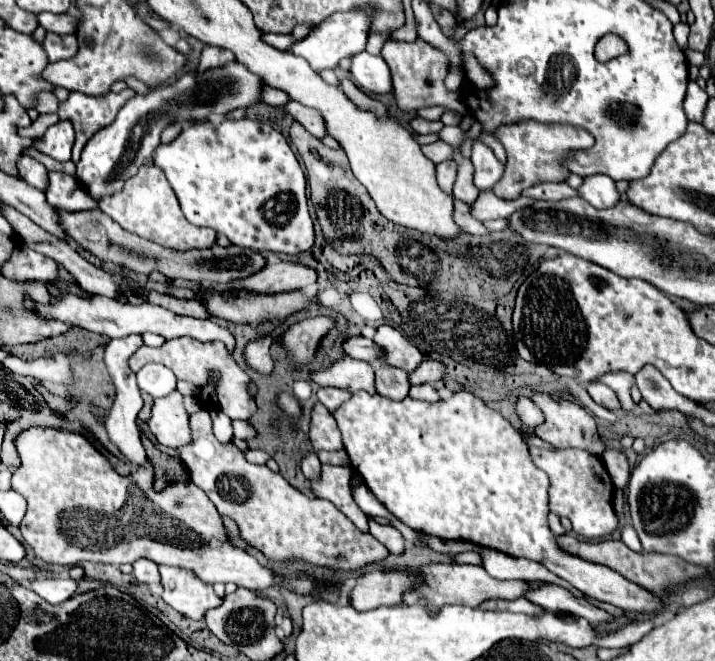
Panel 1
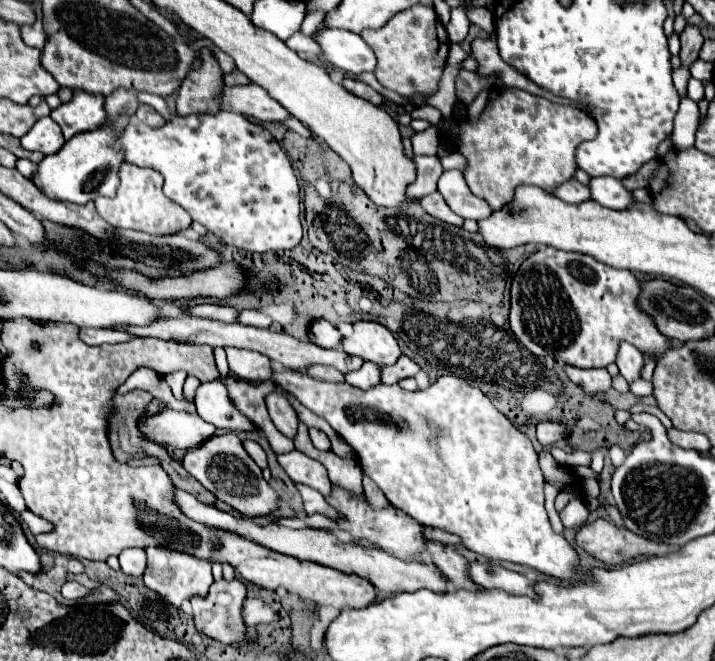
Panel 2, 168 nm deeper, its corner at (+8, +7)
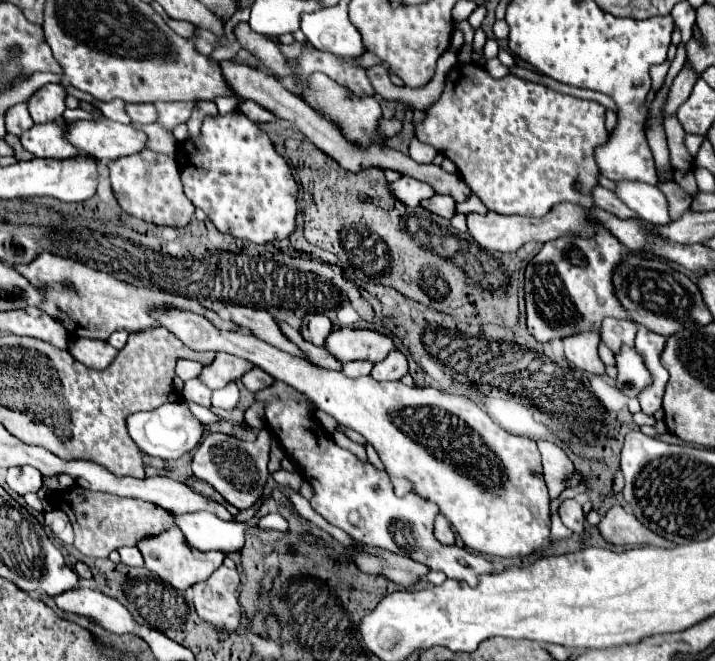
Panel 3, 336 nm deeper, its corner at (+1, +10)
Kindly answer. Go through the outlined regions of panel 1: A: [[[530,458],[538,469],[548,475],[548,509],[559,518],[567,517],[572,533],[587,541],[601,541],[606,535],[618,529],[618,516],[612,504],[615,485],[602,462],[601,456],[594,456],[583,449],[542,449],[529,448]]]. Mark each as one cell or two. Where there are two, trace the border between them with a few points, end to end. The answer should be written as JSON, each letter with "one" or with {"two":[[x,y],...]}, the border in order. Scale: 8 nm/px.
{"A":"one"}

